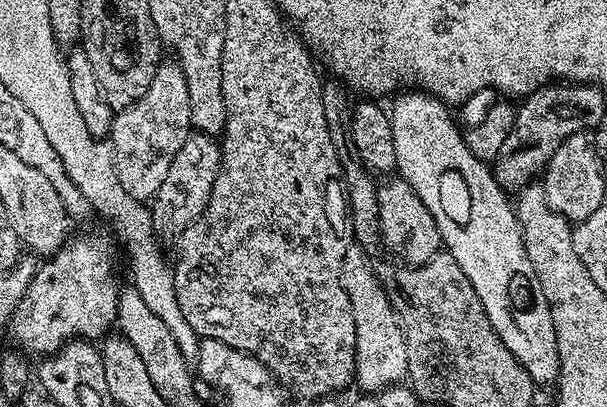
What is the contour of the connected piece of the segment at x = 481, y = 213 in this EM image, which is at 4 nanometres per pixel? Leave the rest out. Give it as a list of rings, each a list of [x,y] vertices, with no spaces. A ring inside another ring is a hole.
[[[400,92],[392,100],[390,117],[398,177],[418,192],[418,200],[422,200],[430,216],[434,216],[443,249],[458,260],[458,268],[462,268],[462,272],[466,272],[466,280],[474,284],[474,292],[478,292],[478,300],[482,300],[482,308],[486,308],[486,316],[490,316],[490,324],[494,332],[498,332],[502,344],[510,348],[518,364],[526,368],[537,387],[551,387],[560,377],[554,320],[550,316],[550,304],[546,304],[546,296],[542,296],[542,284],[538,284],[538,276],[534,276],[534,264],[530,264],[530,256],[526,256],[520,224],[516,221],[509,195],[498,184],[493,167],[466,148],[461,127],[456,127],[448,111],[451,109],[439,98],[423,92]]]

